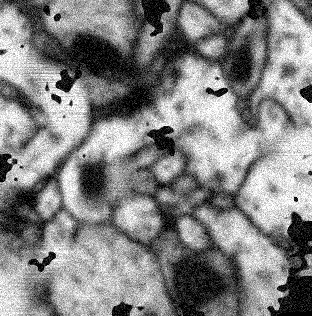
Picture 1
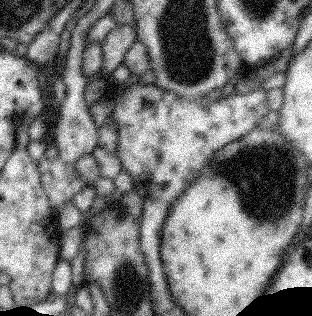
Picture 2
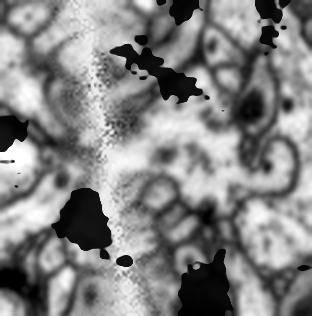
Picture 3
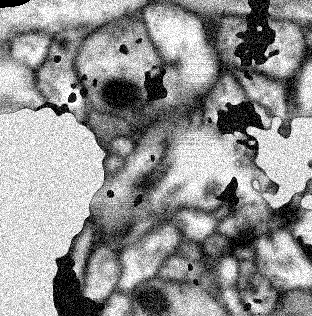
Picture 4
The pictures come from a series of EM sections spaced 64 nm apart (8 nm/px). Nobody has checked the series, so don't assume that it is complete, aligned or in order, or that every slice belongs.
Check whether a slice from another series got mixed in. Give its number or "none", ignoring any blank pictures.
2

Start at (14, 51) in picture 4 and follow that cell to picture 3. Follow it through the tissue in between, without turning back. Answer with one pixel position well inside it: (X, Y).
(28, 19)

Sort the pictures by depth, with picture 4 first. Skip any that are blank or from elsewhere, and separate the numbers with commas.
4, 3, 1

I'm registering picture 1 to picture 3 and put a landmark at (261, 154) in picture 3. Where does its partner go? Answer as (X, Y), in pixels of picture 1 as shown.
(255, 115)

